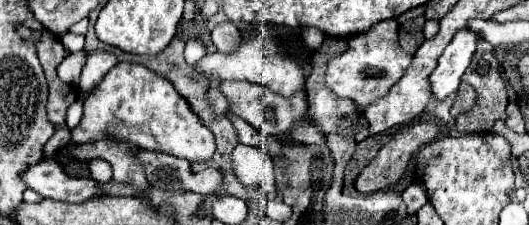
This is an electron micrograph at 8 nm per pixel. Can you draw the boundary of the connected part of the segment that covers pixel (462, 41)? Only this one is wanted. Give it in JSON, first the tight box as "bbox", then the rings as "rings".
{"bbox":[431,28,481,98],"rings":[[[461,28],[453,36],[451,44],[445,48],[445,52],[439,58],[435,72],[431,74],[433,96],[447,98],[449,94],[457,92],[461,76],[469,68],[479,40],[481,32],[473,32],[469,28]]]}

